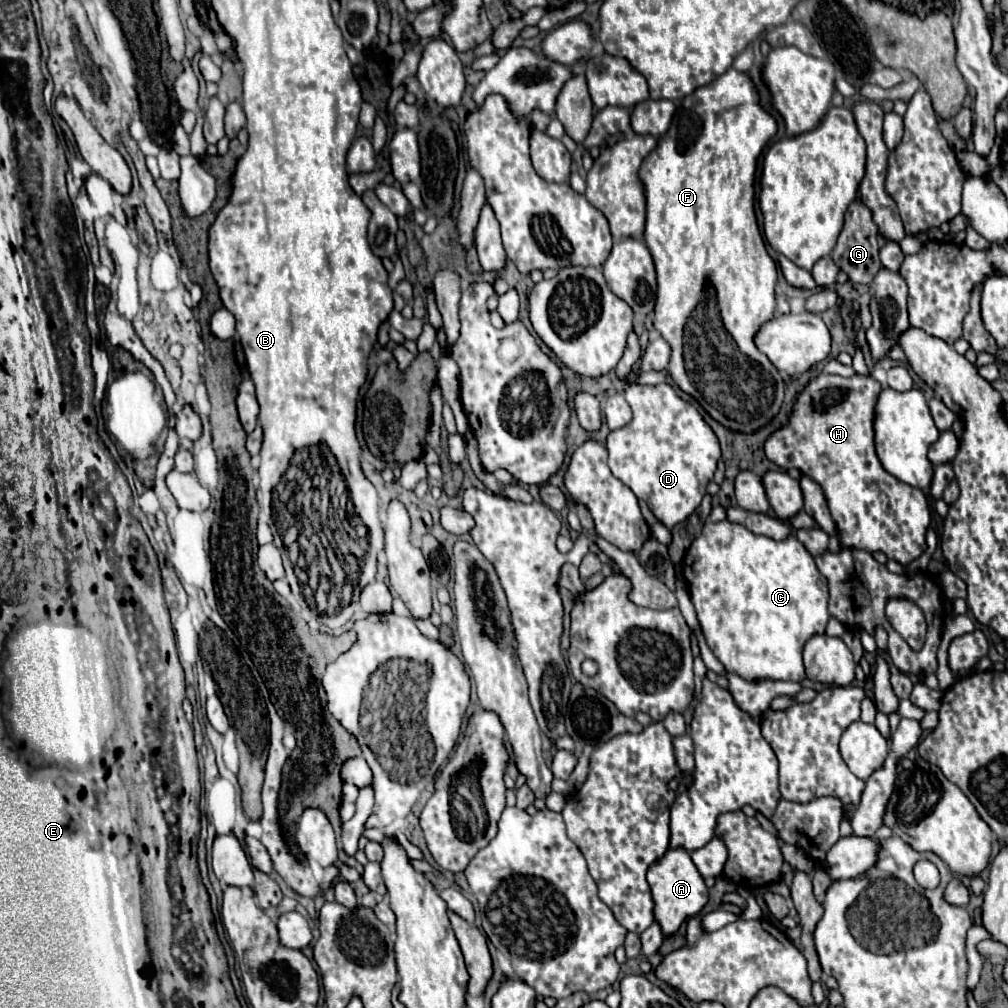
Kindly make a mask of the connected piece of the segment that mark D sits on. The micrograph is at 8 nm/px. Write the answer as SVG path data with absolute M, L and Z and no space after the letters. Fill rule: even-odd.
M631 383L625 389L625 399L633 411L633 421L609 433L609 469L637 499L649 505L659 523L673 529L699 507L705 487L713 479L717 461L721 459L717 435L701 413L681 399L669 383Z

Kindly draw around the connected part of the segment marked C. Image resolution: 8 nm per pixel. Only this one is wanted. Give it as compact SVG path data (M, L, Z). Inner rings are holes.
M705 521L701 535L691 543L683 559L683 575L689 583L689 595L707 645L727 671L737 673L743 679L805 679L801 651L813 635L825 633L829 621L829 585L817 571L813 555L797 541L795 535L775 541L765 535L755 535L739 523Z

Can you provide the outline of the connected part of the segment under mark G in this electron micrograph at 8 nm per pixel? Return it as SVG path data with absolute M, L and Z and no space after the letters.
M857 199L849 205L845 215L845 227L837 239L837 245L831 253L831 259L837 263L839 269L843 269L851 281L855 283L871 283L877 271L881 269L879 263L879 243L877 243L877 227L871 219L871 211Z

